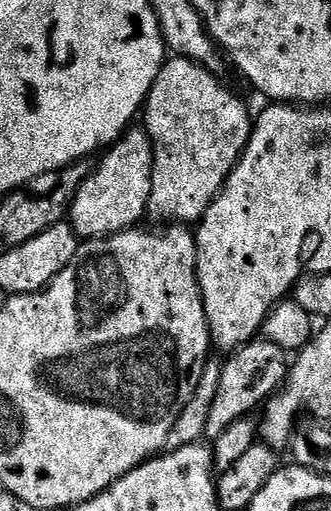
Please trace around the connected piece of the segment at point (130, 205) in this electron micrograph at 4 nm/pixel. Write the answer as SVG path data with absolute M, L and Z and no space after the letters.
M130 128L122 134L118 142L113 143L100 155L101 163L94 165L89 179L79 188L72 206L69 208L67 221L77 234L78 239L109 238L124 230L132 230L141 217L146 217L151 196L151 176L153 175L153 142L141 128Z

